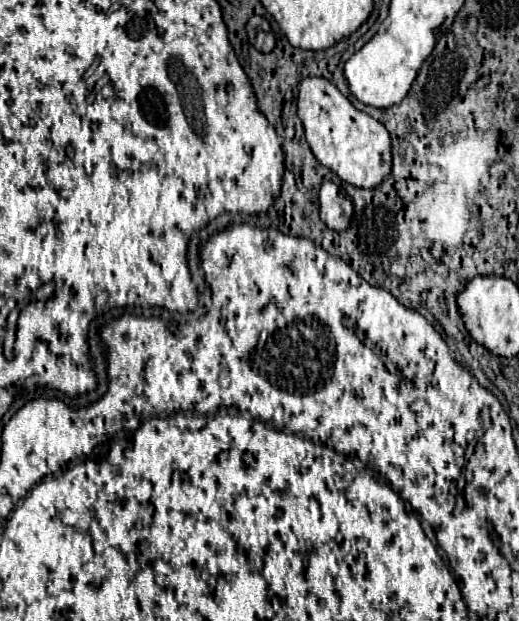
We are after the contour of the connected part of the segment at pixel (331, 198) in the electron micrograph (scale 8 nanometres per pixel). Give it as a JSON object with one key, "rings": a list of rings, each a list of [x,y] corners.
{"rings":[[[325,182],[319,190],[319,202],[321,202],[321,208],[319,208],[321,220],[331,230],[345,232],[351,226],[353,204],[343,188],[339,188],[333,182]]]}

